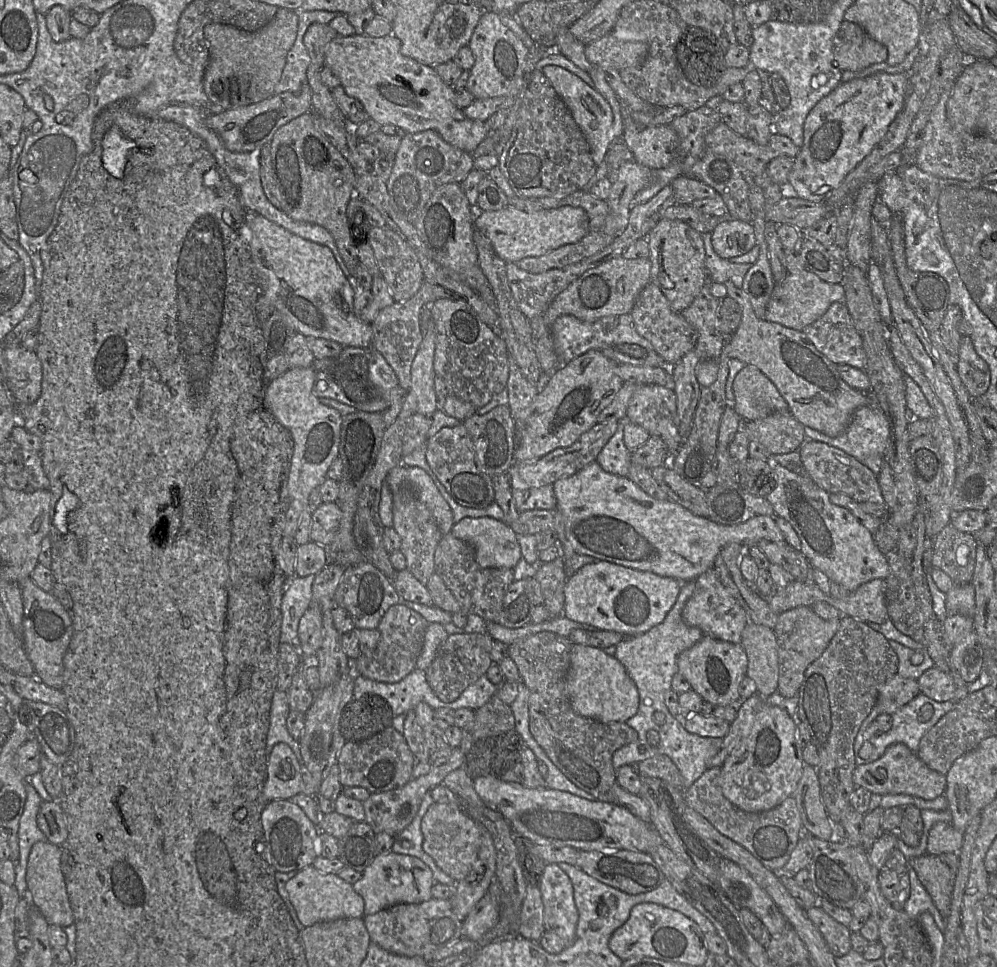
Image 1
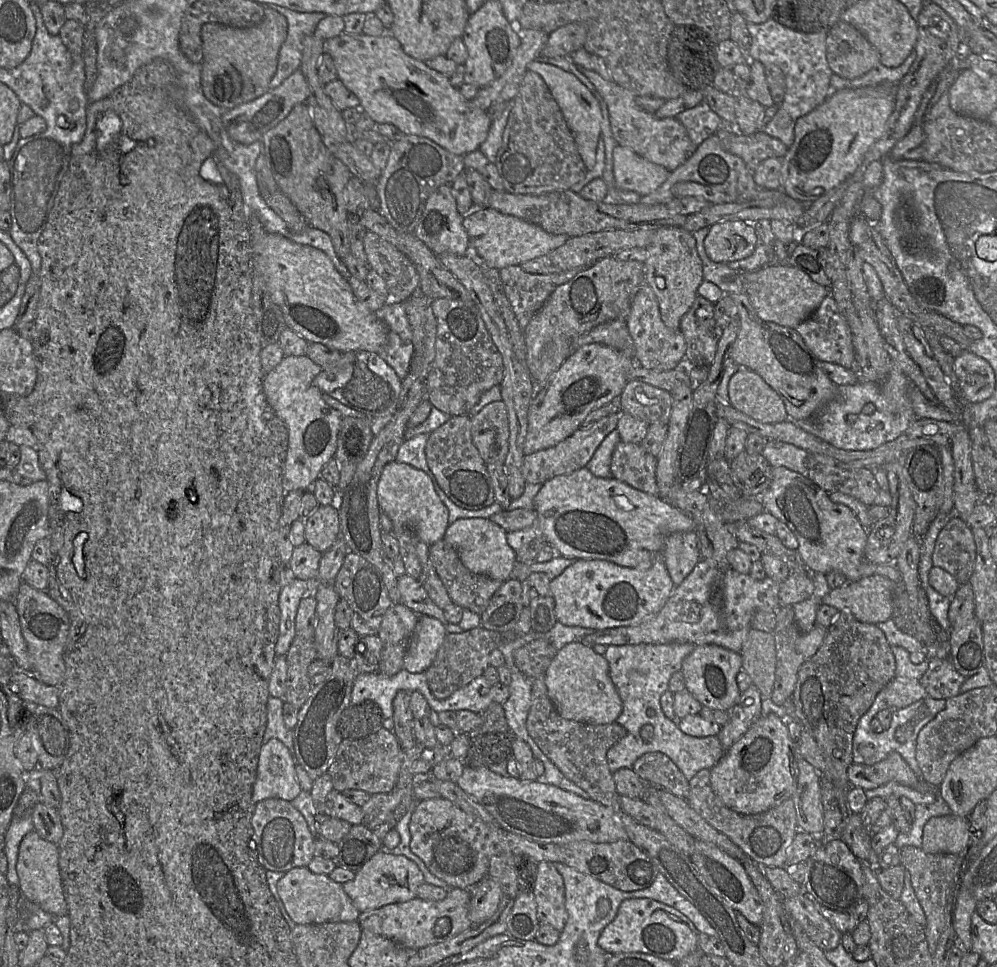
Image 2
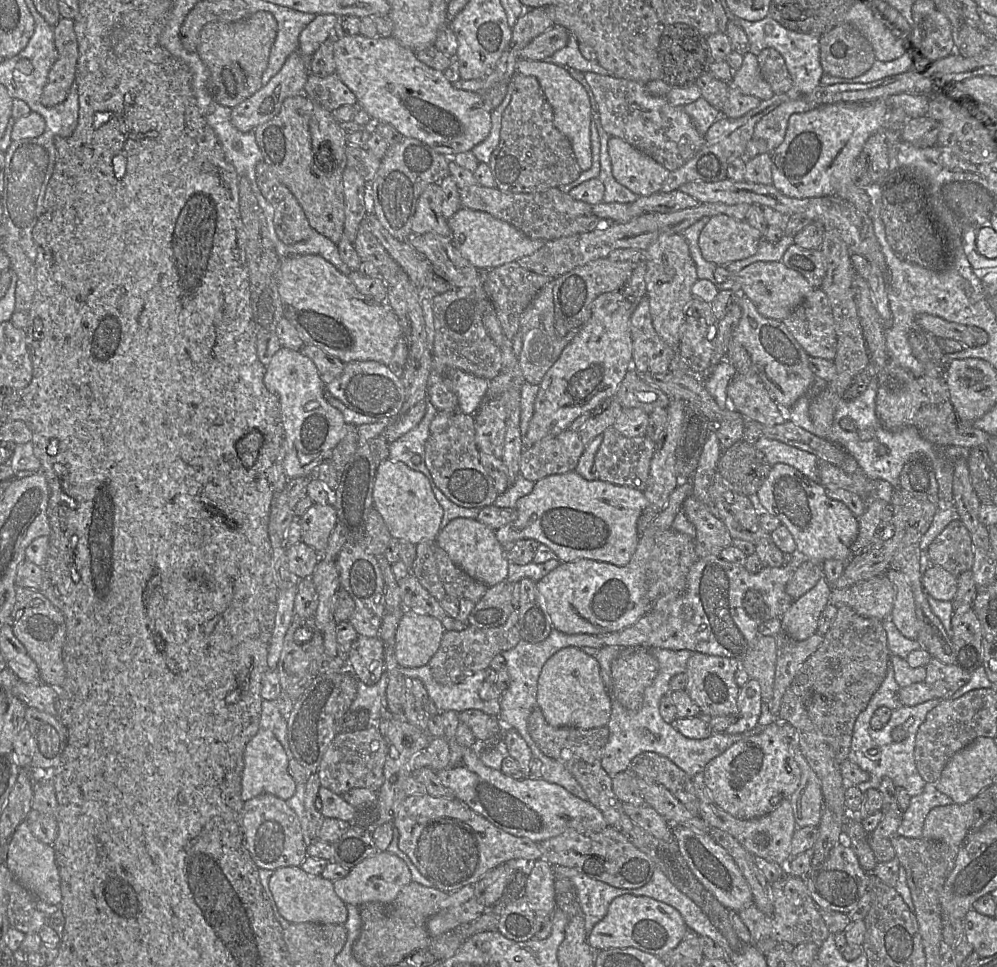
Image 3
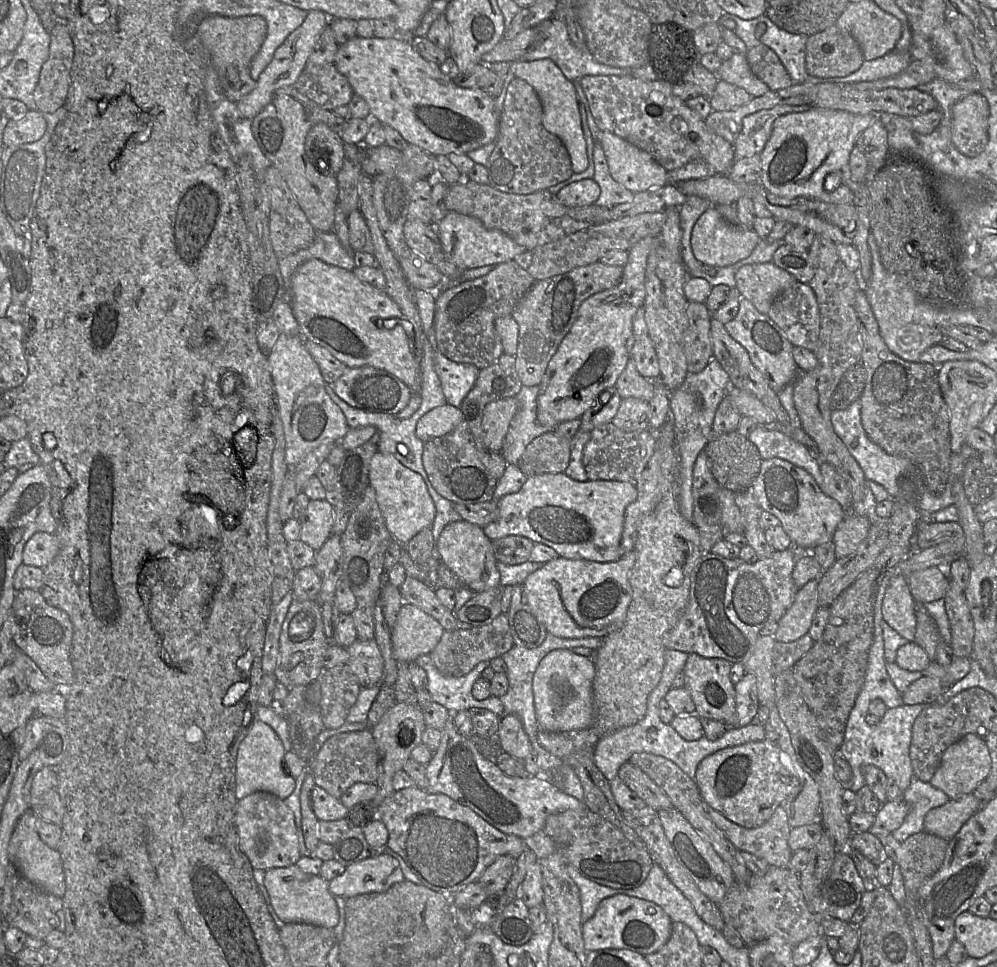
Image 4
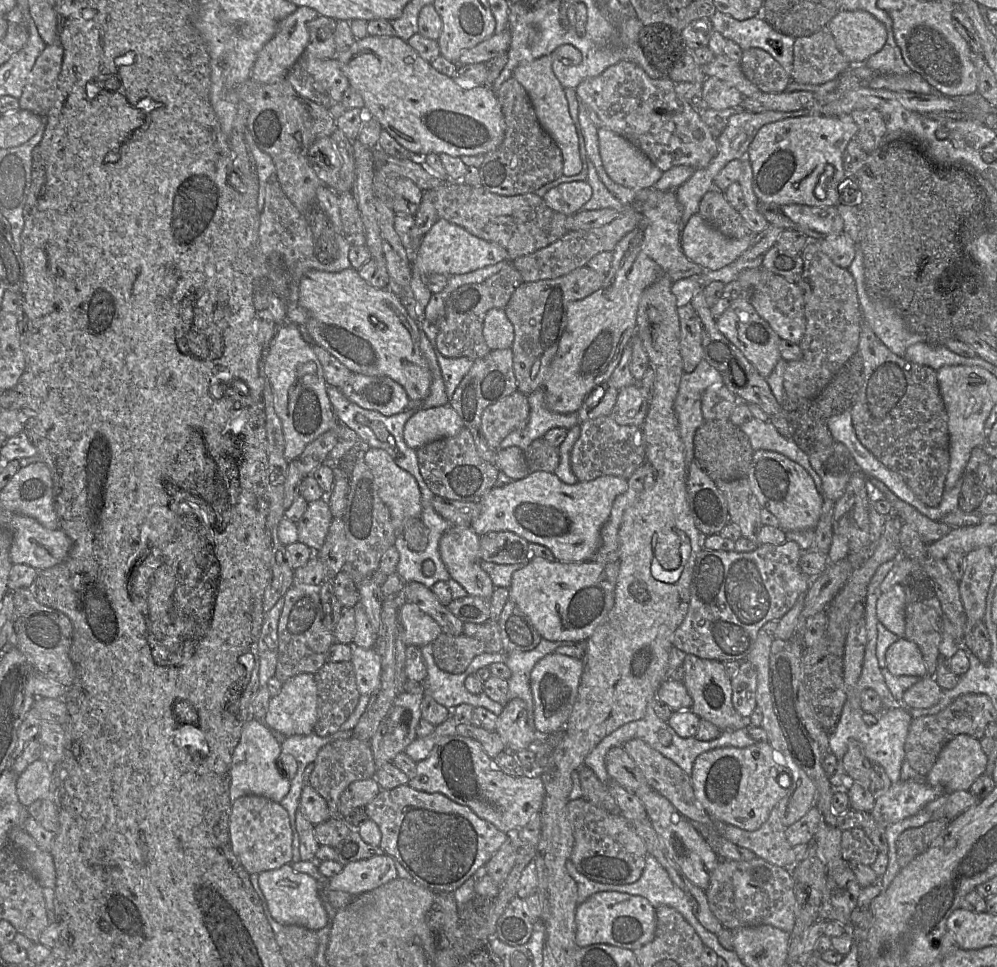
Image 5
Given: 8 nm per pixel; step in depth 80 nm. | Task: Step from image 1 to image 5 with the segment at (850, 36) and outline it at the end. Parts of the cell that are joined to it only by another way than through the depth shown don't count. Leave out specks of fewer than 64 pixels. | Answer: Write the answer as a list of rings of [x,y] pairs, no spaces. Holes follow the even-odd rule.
[[[824,28],[818,32],[795,38],[793,46],[793,69],[790,74],[791,80],[801,84],[823,84],[837,79],[852,65],[838,49],[831,32]]]

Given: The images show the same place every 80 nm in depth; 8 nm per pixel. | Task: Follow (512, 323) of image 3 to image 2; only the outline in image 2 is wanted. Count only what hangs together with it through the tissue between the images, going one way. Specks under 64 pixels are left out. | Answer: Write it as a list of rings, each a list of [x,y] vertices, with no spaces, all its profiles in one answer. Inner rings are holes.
[[[519,265],[499,269],[506,296],[520,326],[525,328],[557,286],[568,282],[586,267],[551,274],[531,274]]]

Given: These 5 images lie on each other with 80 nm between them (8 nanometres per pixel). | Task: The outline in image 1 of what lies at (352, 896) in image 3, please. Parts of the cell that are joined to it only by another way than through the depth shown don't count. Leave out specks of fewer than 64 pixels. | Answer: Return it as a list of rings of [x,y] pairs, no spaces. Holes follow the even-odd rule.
[[[390,852],[378,855],[362,872],[362,877],[353,884],[354,890],[363,897],[364,914],[375,914],[397,904],[417,904],[432,899],[431,889],[435,884],[432,870],[420,859]]]

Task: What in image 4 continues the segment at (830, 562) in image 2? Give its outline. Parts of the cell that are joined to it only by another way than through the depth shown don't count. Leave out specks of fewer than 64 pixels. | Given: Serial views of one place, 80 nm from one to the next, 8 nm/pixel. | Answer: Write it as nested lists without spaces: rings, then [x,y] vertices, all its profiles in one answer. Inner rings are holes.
[[[771,458],[763,460],[751,491],[762,510],[775,515],[794,547],[812,549],[833,540],[833,535],[848,515],[838,501],[826,495],[812,475],[792,463]],[[894,576],[890,579],[882,600],[882,616],[896,632],[913,642],[916,632],[917,605],[911,594],[907,578]]]

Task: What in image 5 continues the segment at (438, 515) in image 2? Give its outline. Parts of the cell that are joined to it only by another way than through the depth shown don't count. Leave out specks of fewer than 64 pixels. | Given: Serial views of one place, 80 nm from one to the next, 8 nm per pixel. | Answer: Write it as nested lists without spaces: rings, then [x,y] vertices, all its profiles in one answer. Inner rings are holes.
[[[368,447],[364,453],[364,460],[373,474],[379,497],[389,509],[395,530],[401,533],[405,521],[419,518],[422,512],[421,492],[416,479],[400,468],[383,449]]]

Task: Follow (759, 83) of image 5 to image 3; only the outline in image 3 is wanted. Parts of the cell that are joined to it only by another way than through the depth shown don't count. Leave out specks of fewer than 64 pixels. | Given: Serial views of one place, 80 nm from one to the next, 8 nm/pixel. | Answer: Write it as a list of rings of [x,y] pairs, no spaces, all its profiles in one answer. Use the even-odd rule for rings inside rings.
[[[772,48],[763,49],[757,56],[765,81],[775,95],[785,94],[791,88],[791,77],[782,56]]]

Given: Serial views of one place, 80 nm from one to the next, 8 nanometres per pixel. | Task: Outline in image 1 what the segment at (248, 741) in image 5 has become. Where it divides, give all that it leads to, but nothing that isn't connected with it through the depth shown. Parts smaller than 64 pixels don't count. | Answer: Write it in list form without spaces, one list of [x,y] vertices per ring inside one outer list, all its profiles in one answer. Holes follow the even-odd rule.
[[[285,743],[276,744],[267,758],[267,779],[262,790],[265,801],[289,800],[303,791],[302,774],[294,753]]]

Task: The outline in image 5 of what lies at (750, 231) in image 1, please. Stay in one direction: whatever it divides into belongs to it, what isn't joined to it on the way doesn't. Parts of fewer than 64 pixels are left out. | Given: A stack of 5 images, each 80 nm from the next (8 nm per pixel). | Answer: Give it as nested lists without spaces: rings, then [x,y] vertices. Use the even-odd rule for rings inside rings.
[[[695,214],[681,231],[680,245],[689,260],[715,271],[737,261],[749,248],[753,237],[728,238]]]

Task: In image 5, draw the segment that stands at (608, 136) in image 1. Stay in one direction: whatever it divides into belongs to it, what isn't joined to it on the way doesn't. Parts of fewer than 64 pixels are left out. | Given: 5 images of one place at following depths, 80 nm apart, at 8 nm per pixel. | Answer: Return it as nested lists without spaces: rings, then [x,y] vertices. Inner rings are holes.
[[[550,55],[542,56],[526,64],[518,65],[513,77],[526,90],[541,127],[550,135],[562,152],[563,176],[573,176],[581,172],[583,164],[580,157],[579,137],[576,125],[570,115],[564,87],[552,70]]]

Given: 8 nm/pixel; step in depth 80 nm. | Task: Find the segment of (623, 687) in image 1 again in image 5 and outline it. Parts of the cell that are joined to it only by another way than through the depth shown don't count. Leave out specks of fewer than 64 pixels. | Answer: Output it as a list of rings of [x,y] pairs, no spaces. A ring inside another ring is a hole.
[[[550,653],[540,659],[530,673],[534,705],[534,728],[540,736],[564,730],[578,695],[584,670],[582,659]]]

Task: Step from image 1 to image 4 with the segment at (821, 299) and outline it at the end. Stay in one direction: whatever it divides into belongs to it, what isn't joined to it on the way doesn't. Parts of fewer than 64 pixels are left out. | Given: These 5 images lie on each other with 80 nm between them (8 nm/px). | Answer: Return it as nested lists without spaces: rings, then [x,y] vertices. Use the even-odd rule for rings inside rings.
[[[772,262],[744,265],[735,273],[735,281],[741,296],[764,315],[777,296],[797,282],[794,276]]]

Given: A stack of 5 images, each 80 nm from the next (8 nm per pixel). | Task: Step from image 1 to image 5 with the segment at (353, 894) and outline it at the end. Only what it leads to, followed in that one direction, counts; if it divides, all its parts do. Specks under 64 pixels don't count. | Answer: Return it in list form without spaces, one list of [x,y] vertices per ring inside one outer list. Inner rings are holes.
[[[291,864],[259,873],[258,883],[271,916],[281,925],[300,925],[316,932],[330,923],[321,899],[322,885],[310,875],[295,871]]]

